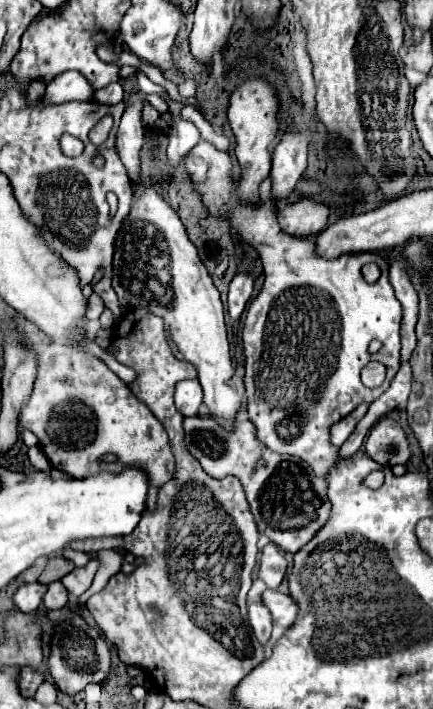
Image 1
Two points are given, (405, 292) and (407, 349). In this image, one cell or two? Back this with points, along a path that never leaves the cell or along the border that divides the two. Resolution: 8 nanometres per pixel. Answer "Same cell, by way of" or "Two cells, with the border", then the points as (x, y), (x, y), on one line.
Same cell, by way of (410, 321)

